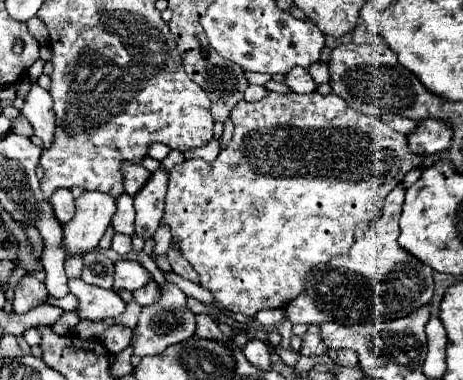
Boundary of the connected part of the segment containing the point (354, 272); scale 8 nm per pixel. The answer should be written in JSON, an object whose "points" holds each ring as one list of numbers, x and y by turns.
{"points":[[397,186,387,196,379,220,369,226,363,240,355,240,347,254,311,270,303,294,285,308,285,316,293,324,389,322,429,304,433,296,433,270,417,258,411,258,411,254,397,244,403,194,403,186]]}

